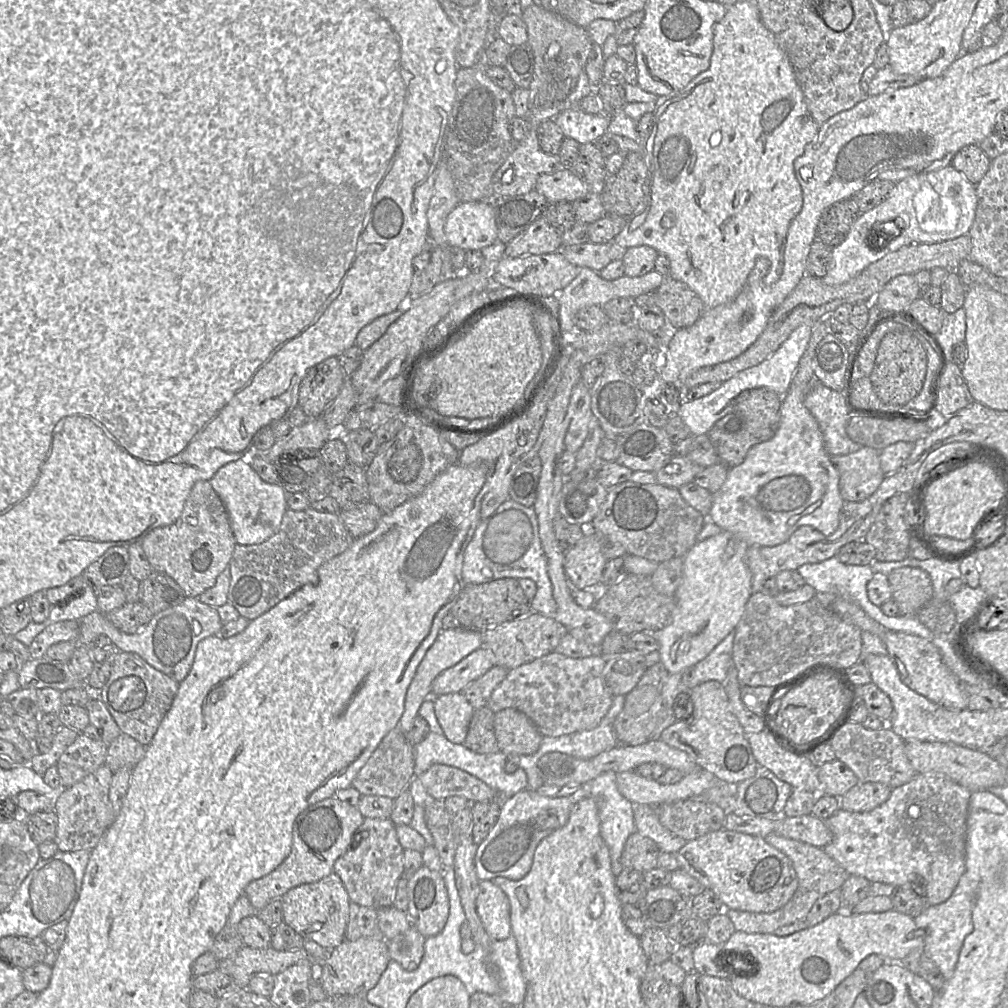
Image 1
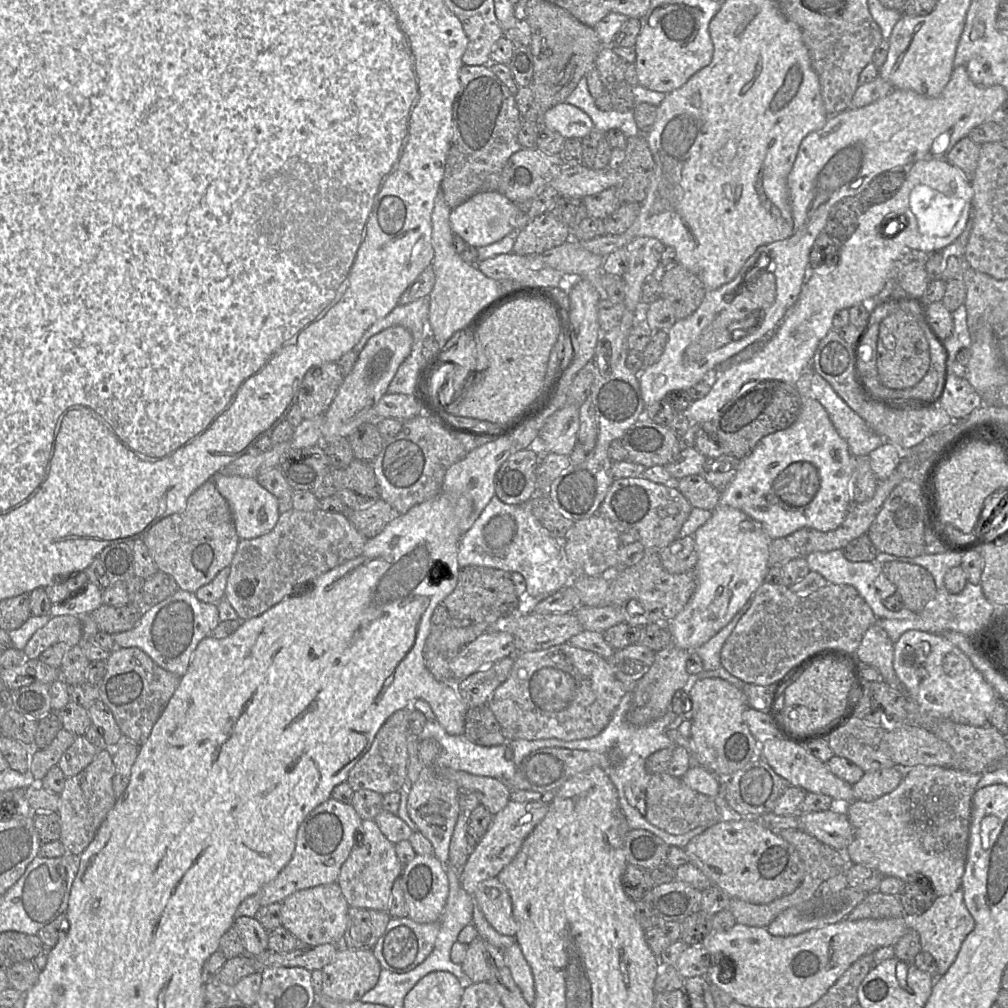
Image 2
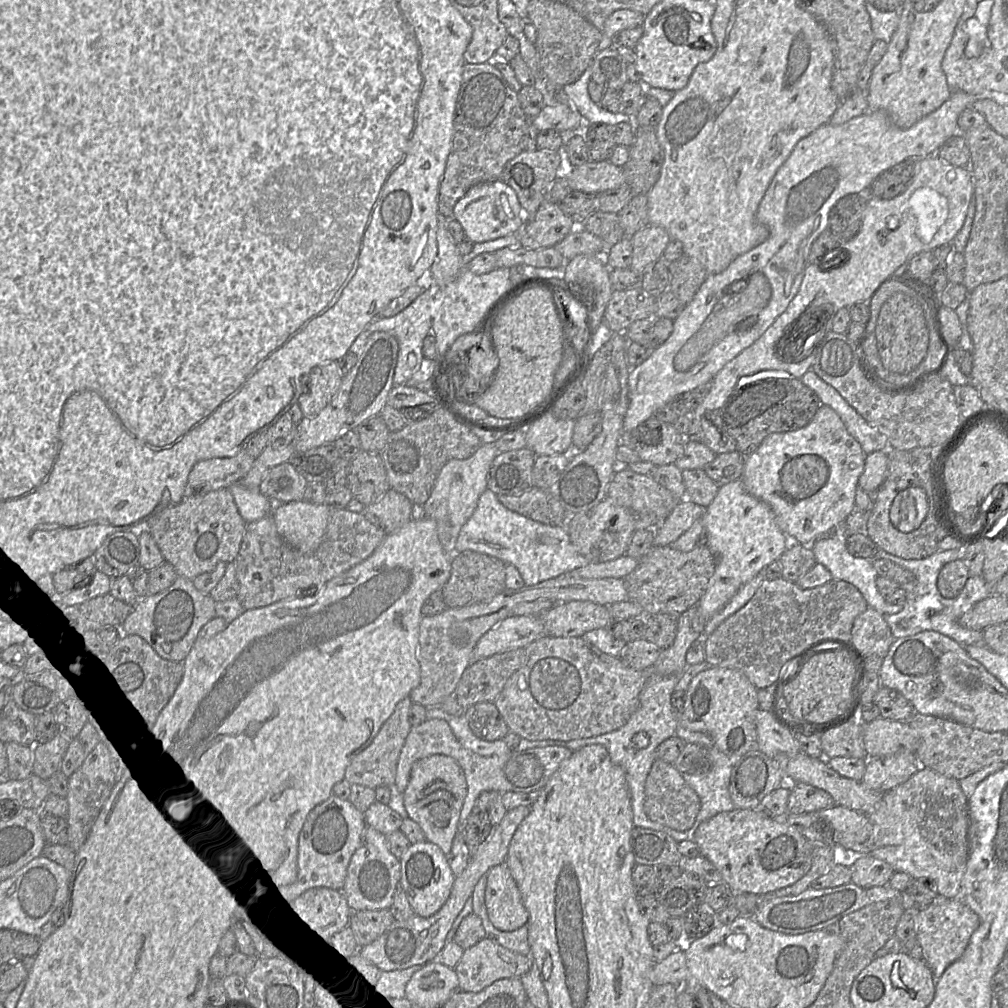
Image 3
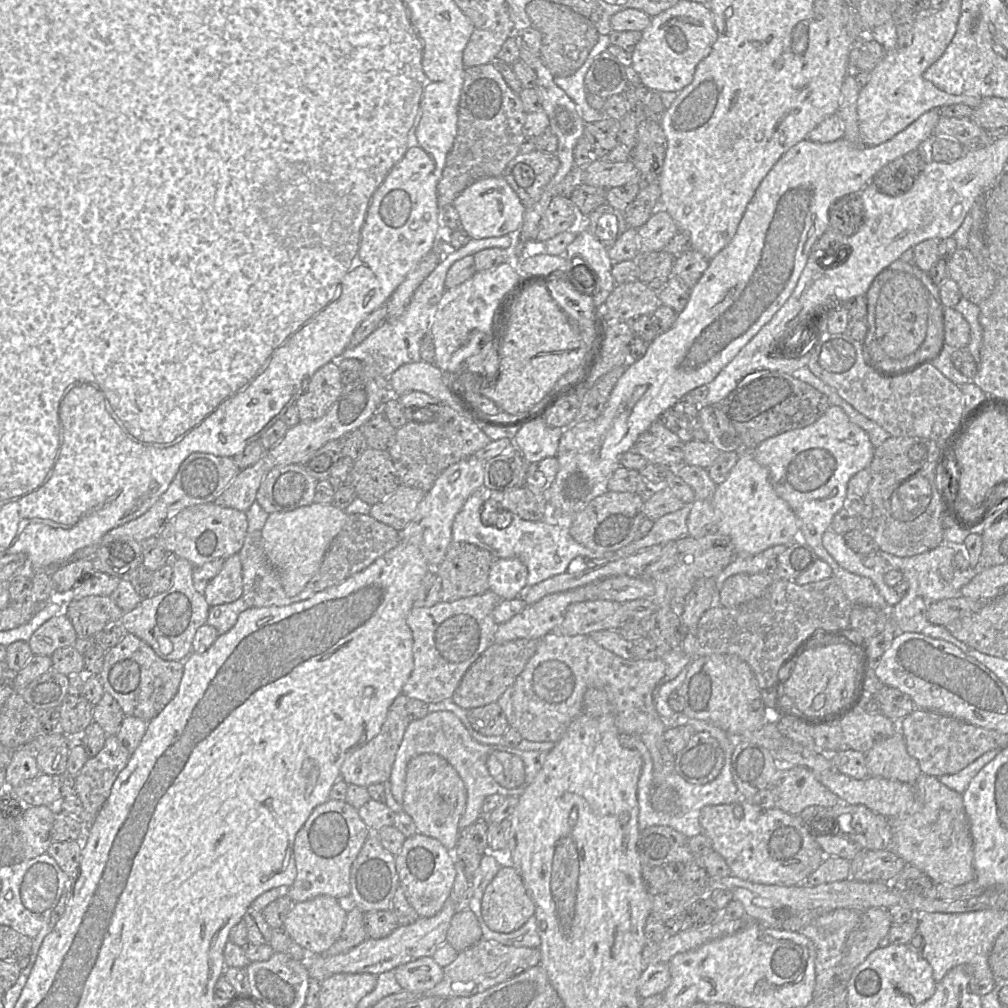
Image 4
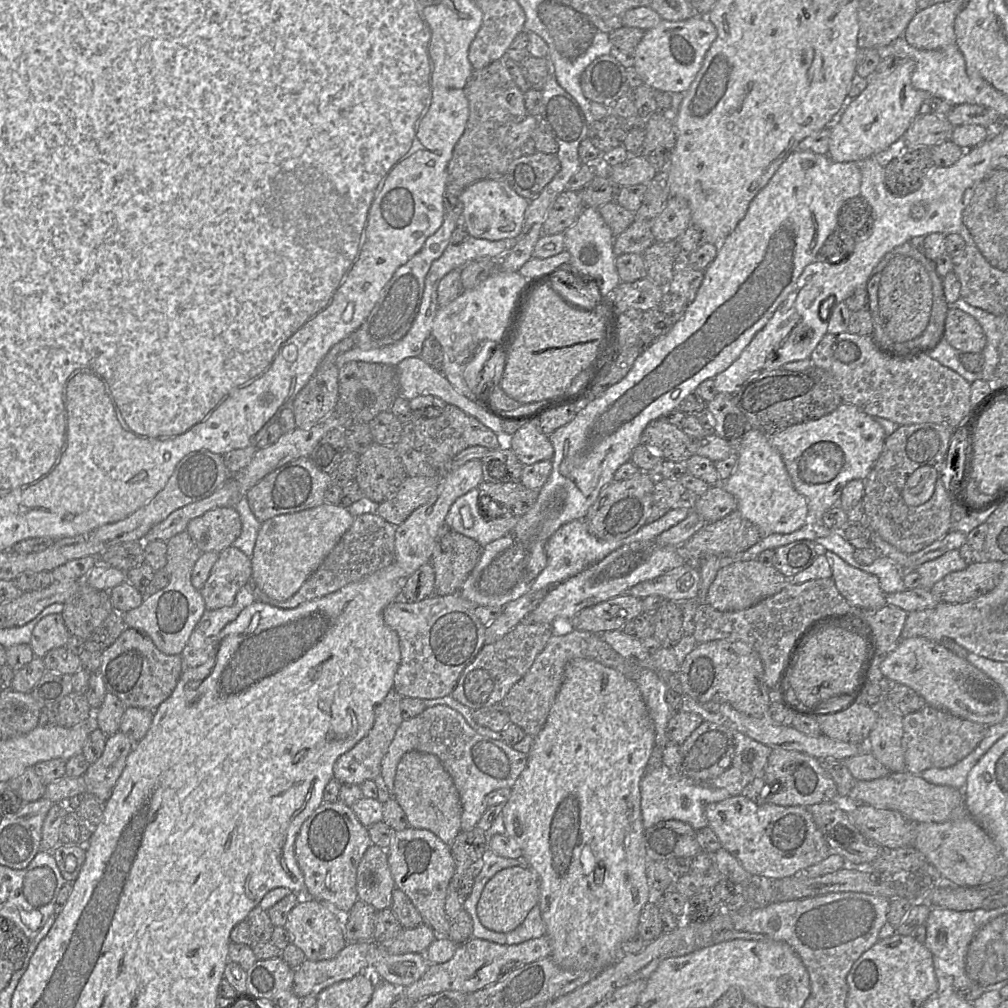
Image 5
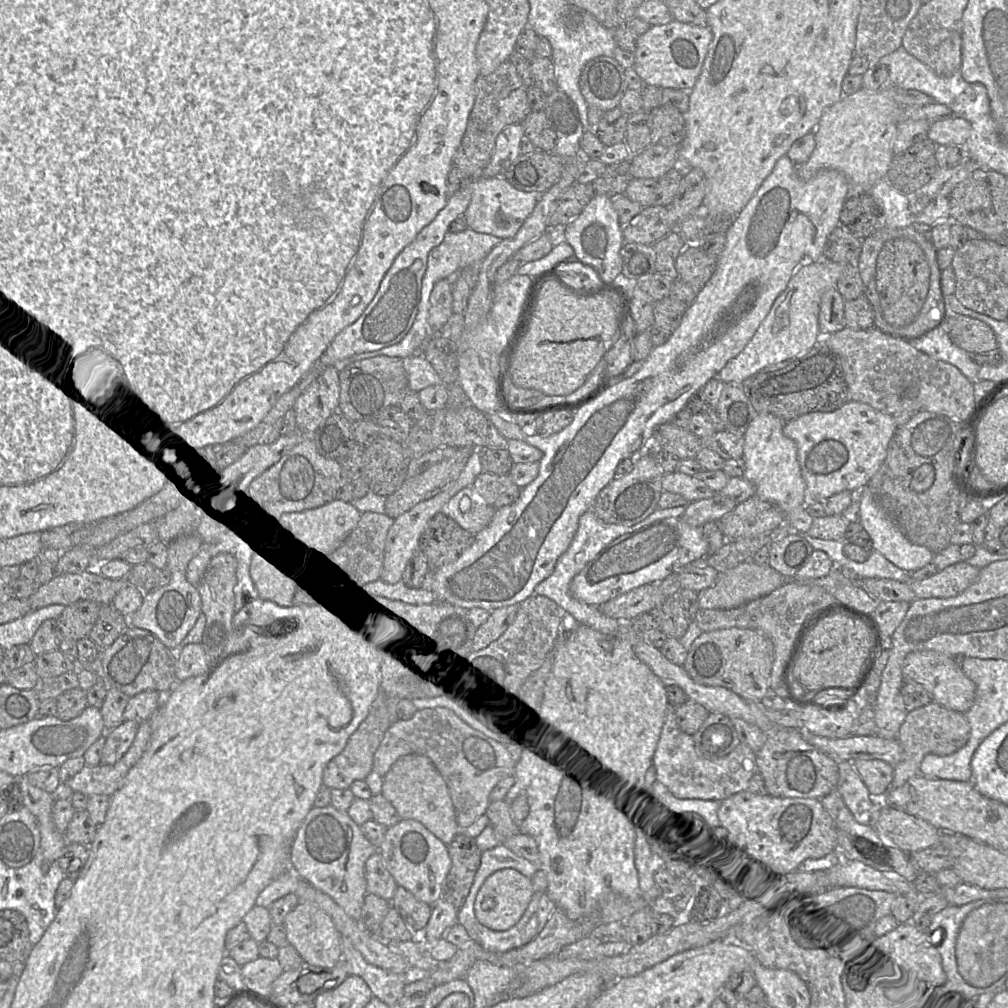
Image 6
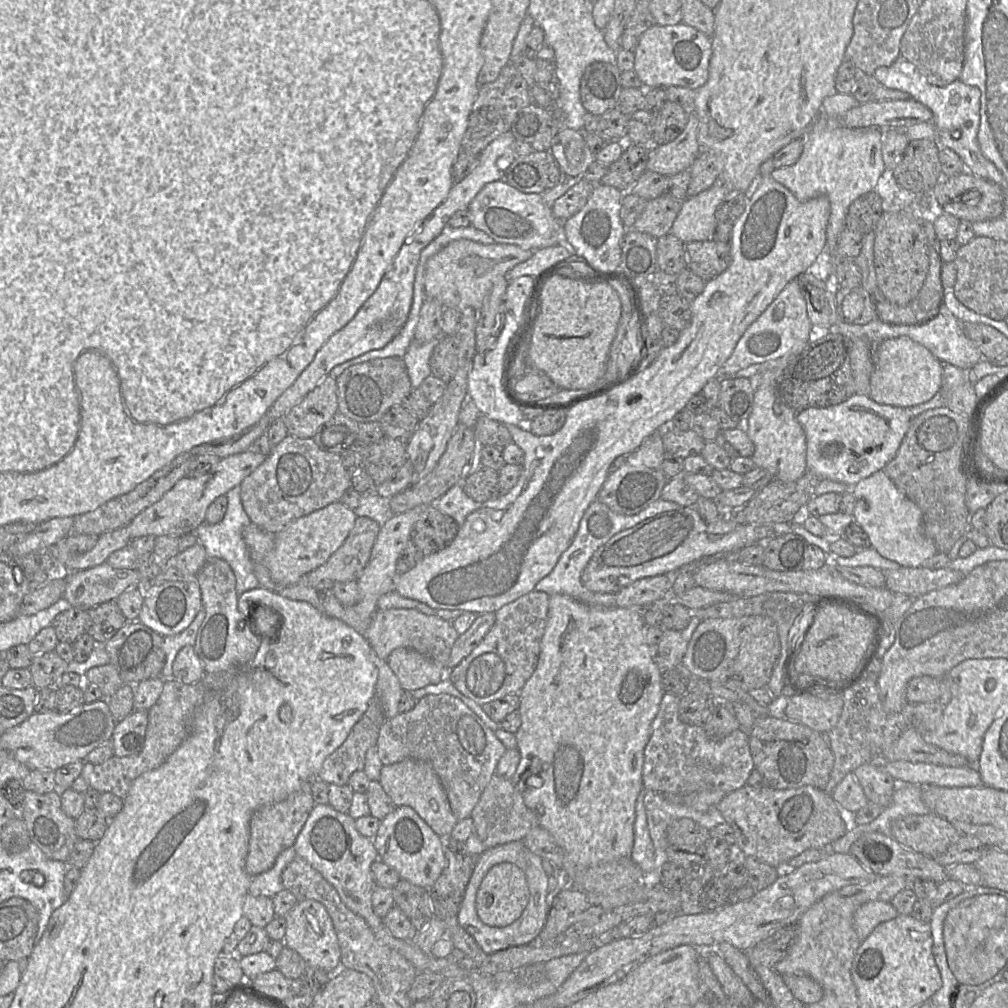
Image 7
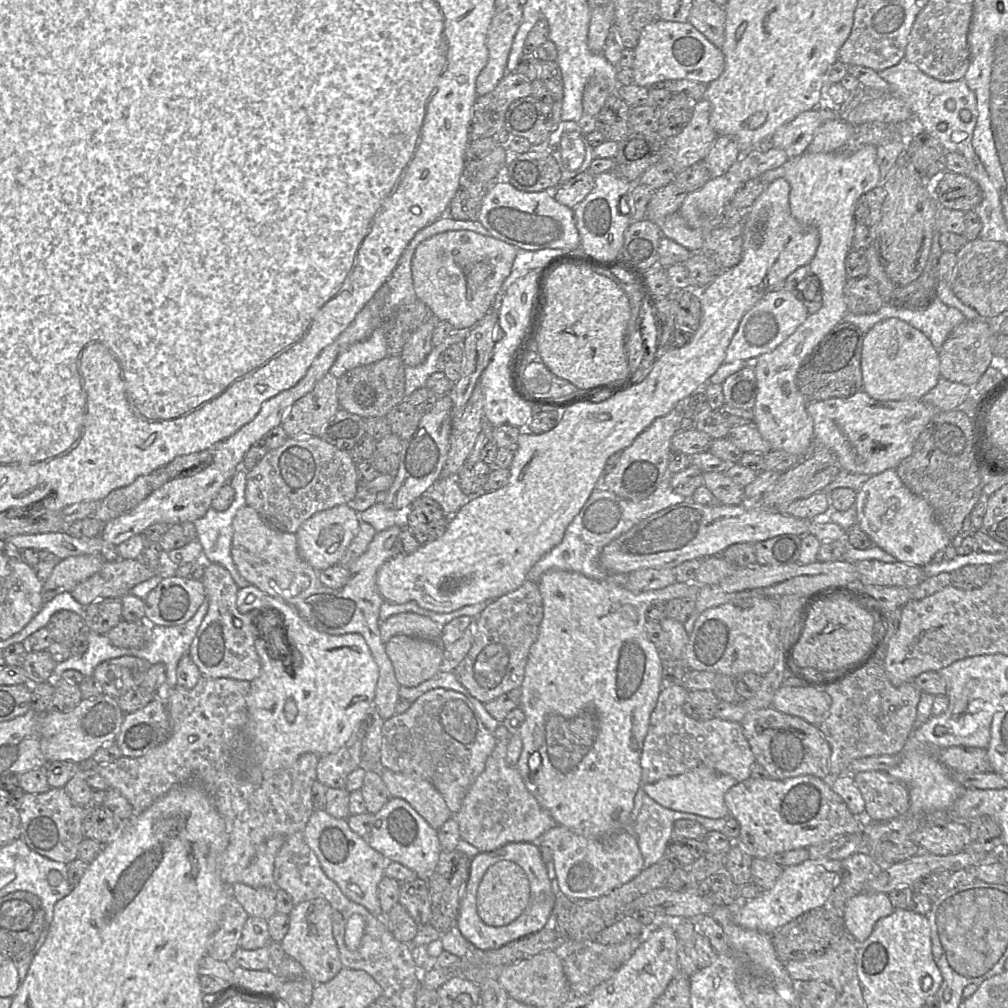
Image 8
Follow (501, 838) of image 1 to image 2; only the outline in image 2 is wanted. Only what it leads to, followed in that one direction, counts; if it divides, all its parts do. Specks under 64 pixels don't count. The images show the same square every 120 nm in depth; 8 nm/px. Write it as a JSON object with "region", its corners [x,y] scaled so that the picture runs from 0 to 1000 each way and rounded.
{"region":[[[505,795],[488,813],[477,834],[467,843],[465,851],[455,866],[457,880],[466,888],[472,884],[474,877],[492,870],[515,845],[520,833],[543,808],[545,798],[541,796],[516,797]]]}

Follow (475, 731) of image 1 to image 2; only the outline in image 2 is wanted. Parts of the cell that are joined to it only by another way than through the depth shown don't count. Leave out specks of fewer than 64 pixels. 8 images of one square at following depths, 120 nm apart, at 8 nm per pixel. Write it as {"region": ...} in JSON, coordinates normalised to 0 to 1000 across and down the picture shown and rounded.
{"region":[[[484,699],[464,702],[460,714],[460,729],[467,736],[480,741],[502,737],[497,721]]]}

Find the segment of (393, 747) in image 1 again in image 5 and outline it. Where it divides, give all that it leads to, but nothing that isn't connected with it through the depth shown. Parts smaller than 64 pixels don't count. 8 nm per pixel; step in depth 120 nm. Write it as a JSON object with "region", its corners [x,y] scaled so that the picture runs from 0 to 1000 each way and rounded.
{"region":[[[388,684],[380,695],[373,700],[371,717],[367,725],[349,743],[339,748],[330,759],[330,772],[339,778],[358,779],[363,774],[371,774],[378,769],[378,757],[392,727],[400,715],[397,697],[400,691]]]}

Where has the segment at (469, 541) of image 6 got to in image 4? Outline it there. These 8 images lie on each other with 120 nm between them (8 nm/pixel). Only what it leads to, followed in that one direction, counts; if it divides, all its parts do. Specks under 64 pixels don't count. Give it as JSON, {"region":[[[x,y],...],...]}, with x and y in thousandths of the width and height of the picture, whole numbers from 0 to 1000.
{"region":[[[448,537],[439,557],[430,563],[438,573],[438,596],[448,597],[485,586],[484,573],[489,557],[490,553],[482,545],[463,538]]]}

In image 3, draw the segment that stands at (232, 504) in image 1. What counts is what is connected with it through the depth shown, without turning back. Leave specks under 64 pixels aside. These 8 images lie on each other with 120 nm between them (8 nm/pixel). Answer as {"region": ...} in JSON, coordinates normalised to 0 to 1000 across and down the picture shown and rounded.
{"region":[[[237,478],[221,485],[228,486],[235,505],[245,520],[269,511],[269,497],[257,486],[246,485]]]}

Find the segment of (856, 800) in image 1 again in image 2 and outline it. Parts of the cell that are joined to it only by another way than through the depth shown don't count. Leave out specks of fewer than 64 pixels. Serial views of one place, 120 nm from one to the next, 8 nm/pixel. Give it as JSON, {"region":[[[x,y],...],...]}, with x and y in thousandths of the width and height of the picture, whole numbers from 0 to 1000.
{"region":[[[888,759],[869,765],[858,766],[855,772],[845,779],[848,794],[865,795],[886,785],[895,775],[898,764]]]}

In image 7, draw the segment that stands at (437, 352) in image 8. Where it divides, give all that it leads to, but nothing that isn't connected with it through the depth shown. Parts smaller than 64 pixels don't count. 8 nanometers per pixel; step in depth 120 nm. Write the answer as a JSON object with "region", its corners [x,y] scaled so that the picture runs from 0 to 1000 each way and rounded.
{"region":[[[435,336],[423,340],[409,338],[399,354],[410,386],[417,384],[422,375],[428,372],[426,357]]]}

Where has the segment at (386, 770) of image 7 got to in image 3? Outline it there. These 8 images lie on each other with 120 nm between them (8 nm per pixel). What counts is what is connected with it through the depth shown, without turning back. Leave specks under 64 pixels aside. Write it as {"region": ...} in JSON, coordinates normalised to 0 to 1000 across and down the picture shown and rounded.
{"region":[[[438,748],[414,754],[409,760],[406,776],[399,788],[405,811],[417,819],[424,834],[433,837],[444,848],[454,825],[454,813],[463,788],[462,774],[452,754]]]}

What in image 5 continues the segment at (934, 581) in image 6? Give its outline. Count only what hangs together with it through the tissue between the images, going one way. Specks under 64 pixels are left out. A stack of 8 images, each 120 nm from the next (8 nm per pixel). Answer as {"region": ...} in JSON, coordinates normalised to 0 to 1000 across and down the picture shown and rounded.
{"region":[[[970,553],[952,566],[929,577],[923,587],[934,597],[956,598],[980,588],[990,579],[995,559]]]}

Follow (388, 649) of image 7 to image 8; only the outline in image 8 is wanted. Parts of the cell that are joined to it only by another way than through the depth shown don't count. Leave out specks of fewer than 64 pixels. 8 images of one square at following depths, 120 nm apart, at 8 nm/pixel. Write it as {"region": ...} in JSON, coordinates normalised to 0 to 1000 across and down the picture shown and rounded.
{"region":[[[412,608],[393,609],[376,619],[378,634],[382,639],[395,630],[436,637],[439,622],[440,620]]]}

